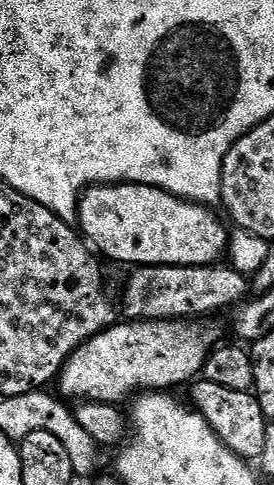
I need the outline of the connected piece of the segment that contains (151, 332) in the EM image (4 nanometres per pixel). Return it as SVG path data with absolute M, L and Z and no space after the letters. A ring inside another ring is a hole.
M186 319L117 321L90 337L64 362L58 376L59 394L68 401L120 405L137 392L165 392L191 384L218 343L215 329L204 323Z

